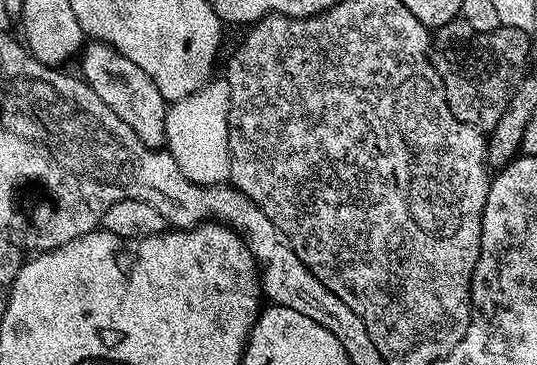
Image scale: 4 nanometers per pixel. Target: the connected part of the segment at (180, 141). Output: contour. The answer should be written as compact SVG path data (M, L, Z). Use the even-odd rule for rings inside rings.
M213 79L198 90L194 95L190 95L181 101L171 102L168 110L168 118L165 123L165 139L166 152L172 156L174 163L178 163L178 167L182 171L182 175L186 175L186 179L190 179L198 185L222 185L225 184L232 176L232 156L230 155L230 147L228 146L228 112L230 111L230 87L227 80Z

